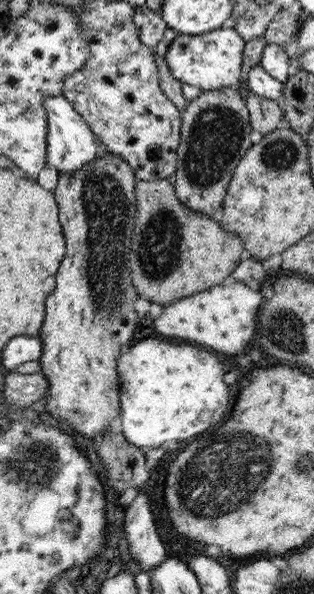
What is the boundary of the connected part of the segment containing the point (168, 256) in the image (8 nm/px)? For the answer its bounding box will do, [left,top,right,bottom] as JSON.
[129,179,244,306]

